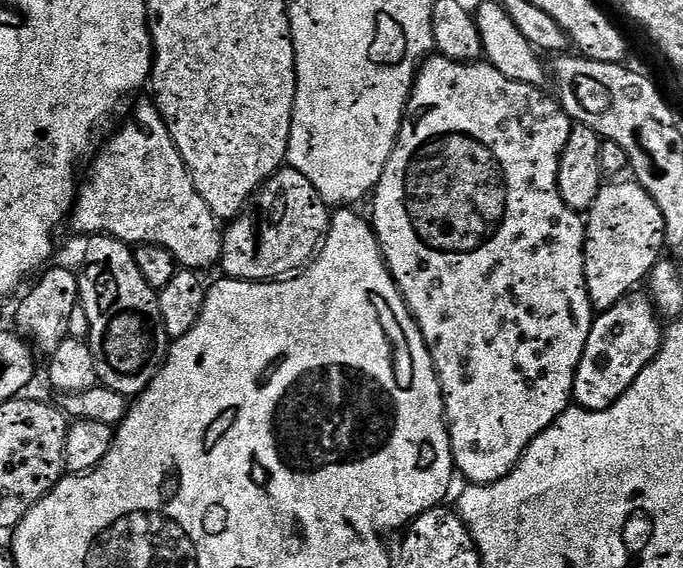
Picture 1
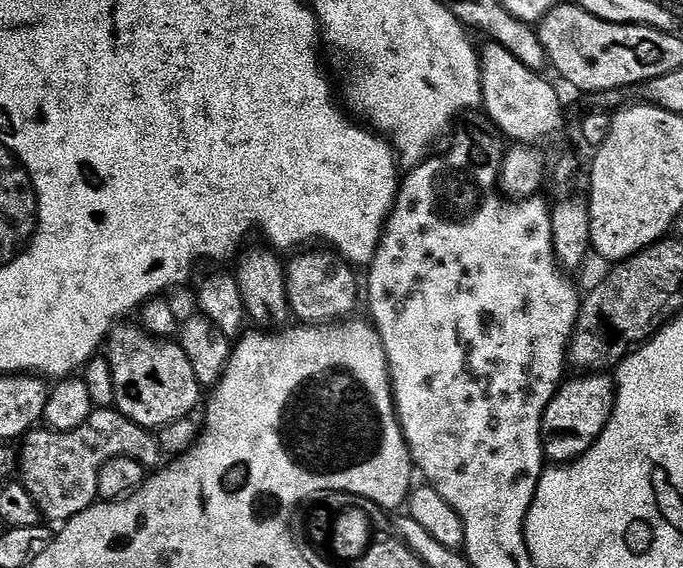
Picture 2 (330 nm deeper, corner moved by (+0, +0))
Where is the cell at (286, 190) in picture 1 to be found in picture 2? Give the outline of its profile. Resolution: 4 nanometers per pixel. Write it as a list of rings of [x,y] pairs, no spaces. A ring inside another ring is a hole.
[[[322,252],[316,253],[314,256],[302,256],[298,260],[290,263],[286,268],[286,279],[288,282],[288,305],[292,308],[293,317],[297,321],[303,322],[308,326],[328,326],[333,322],[343,321],[356,308],[356,299],[361,299],[362,292],[356,289],[356,276],[353,265],[347,260],[336,254],[328,254],[326,256]]]

